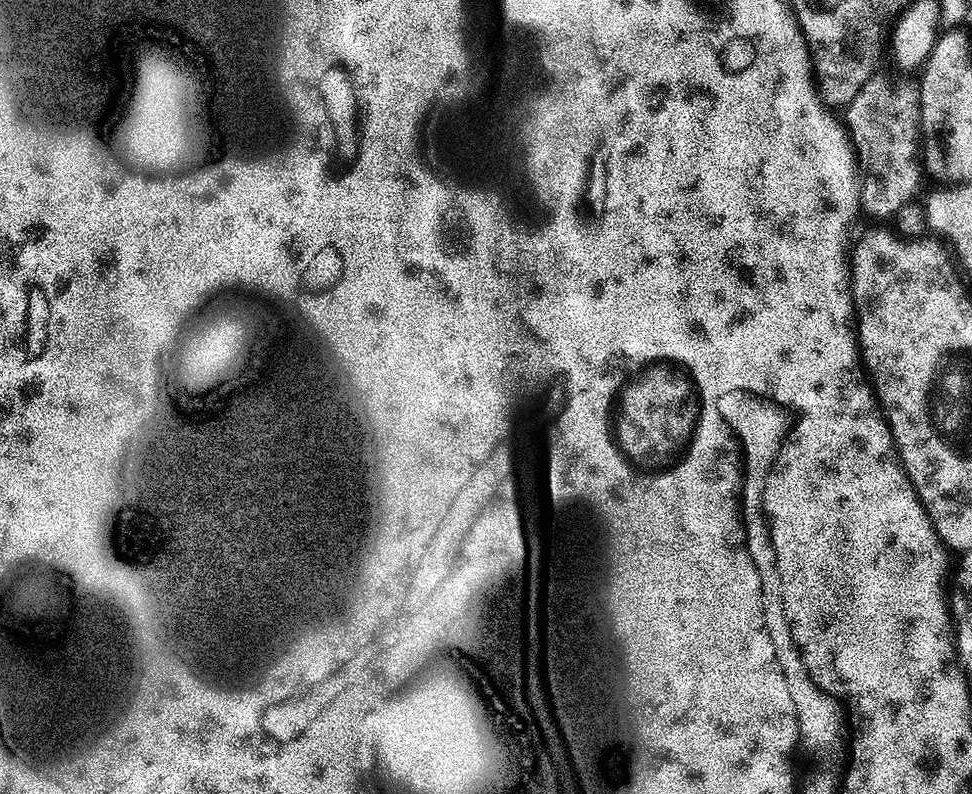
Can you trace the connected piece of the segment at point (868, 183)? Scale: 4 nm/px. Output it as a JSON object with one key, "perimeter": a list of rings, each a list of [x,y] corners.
{"perimeter":[[[880,79],[868,80],[846,109],[847,115],[852,115],[846,120],[848,139],[852,142],[862,169],[860,203],[863,211],[869,212],[876,220],[884,220],[887,216],[895,217],[904,207],[911,205],[915,201],[916,191],[920,188],[920,176],[922,177],[922,164],[918,159],[922,152],[919,103],[913,97],[911,100],[904,92],[895,92],[886,81]]]}

